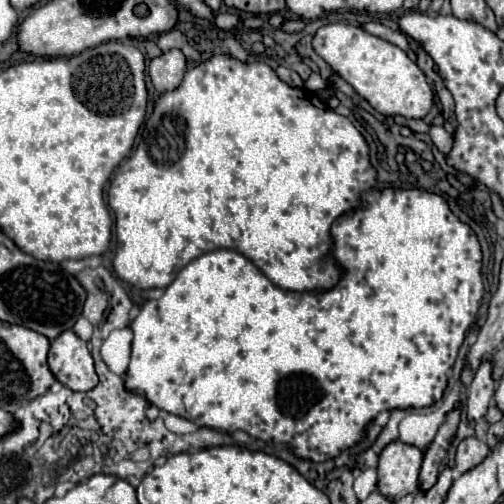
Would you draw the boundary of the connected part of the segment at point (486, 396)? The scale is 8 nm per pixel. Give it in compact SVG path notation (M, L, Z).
M486 360L482 366L476 370L476 378L472 380L468 388L468 400L466 400L466 412L470 422L480 420L486 410L488 402L494 396L494 378L492 378L492 362Z

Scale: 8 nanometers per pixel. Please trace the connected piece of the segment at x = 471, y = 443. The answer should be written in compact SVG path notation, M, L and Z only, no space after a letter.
M464 438L456 450L456 470L460 474L472 470L488 456L488 452L490 452L490 448L484 442L480 442L478 438Z

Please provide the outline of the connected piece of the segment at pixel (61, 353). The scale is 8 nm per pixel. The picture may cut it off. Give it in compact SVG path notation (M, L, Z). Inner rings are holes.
M66 330L56 340L52 340L48 364L56 380L70 390L88 392L98 384L94 358L88 350L88 344L72 330Z

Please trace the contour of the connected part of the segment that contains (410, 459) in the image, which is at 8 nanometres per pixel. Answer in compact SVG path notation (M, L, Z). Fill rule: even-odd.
M390 442L378 462L378 490L390 500L400 500L418 490L422 450L404 442Z

